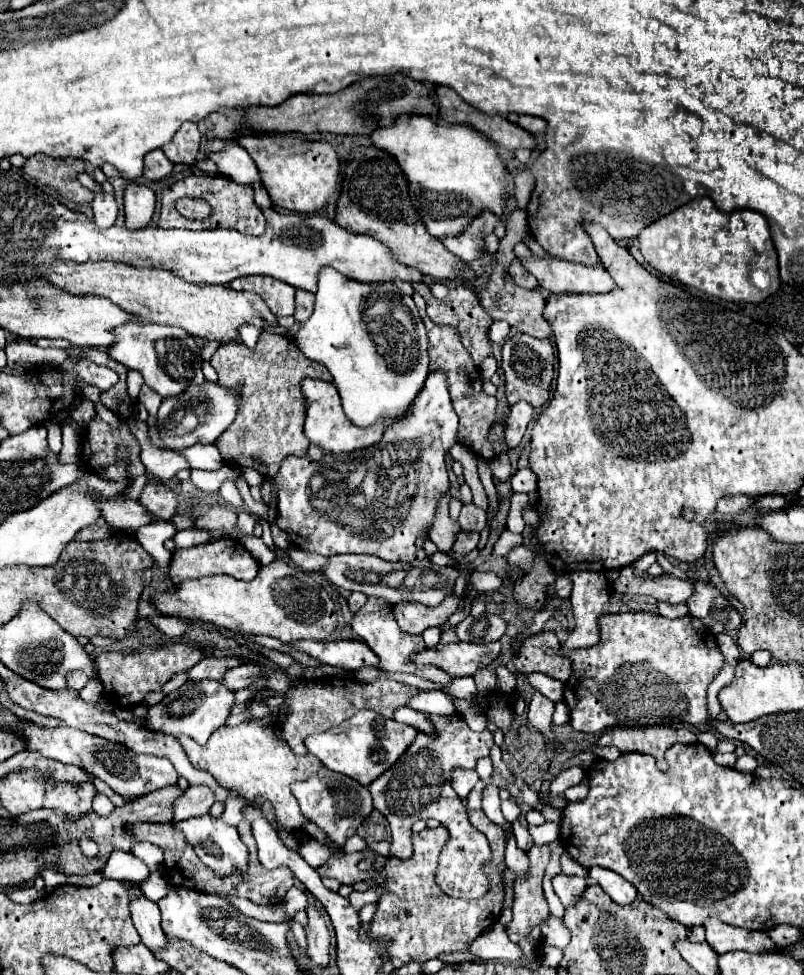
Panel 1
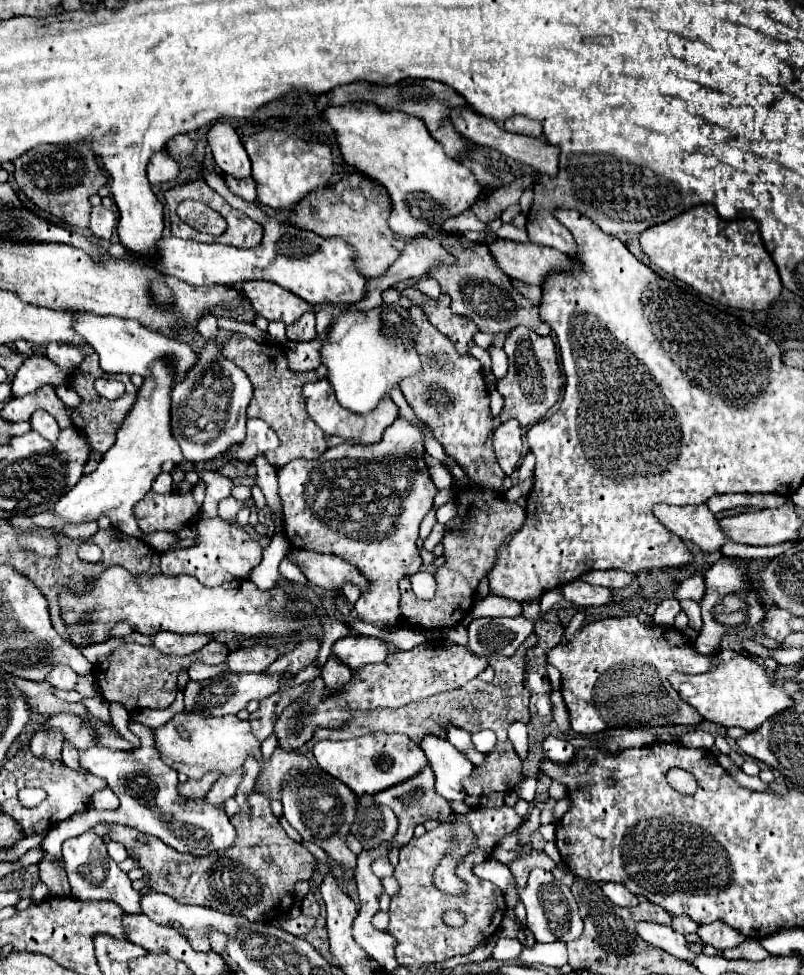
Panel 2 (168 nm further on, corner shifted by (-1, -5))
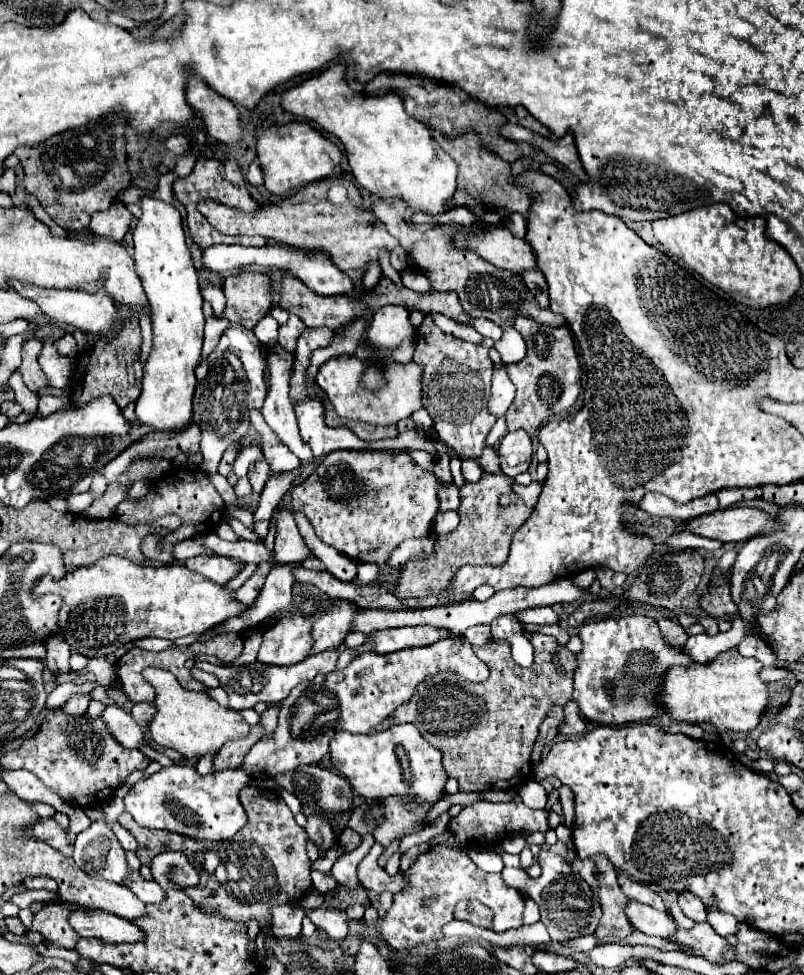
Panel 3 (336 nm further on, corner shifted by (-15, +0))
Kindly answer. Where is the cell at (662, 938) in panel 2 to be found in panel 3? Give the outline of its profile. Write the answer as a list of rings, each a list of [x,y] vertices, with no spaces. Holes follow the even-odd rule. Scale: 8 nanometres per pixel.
[[[629,901],[625,907],[625,915],[631,925],[635,925],[635,929],[643,931],[645,935],[669,937],[675,933],[675,919],[669,913],[661,913],[639,901]]]

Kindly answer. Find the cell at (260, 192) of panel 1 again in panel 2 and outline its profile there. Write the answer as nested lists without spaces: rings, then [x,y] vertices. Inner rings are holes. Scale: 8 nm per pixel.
[[[225,176],[225,182],[227,182],[227,188],[237,194],[239,198],[247,200],[247,202],[257,202],[257,192],[255,192],[255,182],[251,178],[247,180],[235,180],[235,178],[229,178]]]

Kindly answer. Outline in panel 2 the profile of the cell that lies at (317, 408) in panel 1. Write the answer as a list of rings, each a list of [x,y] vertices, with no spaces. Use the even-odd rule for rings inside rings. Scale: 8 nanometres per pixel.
[[[321,376],[319,382],[309,382],[303,386],[303,396],[305,396],[305,408],[311,416],[311,420],[327,434],[327,436],[341,436],[353,444],[363,444],[363,446],[369,446],[369,444],[377,444],[385,432],[385,428],[389,424],[393,424],[393,420],[397,418],[397,406],[393,404],[391,398],[385,398],[385,402],[381,402],[379,410],[375,410],[373,414],[367,414],[367,416],[361,416],[361,414],[353,414],[345,408],[339,406],[339,402],[335,400],[335,392],[333,392],[333,386],[329,384],[327,378]]]

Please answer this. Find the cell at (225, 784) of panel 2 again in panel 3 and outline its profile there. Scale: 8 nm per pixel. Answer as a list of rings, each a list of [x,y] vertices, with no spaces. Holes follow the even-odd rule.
[[[461,635],[427,647],[407,647],[385,655],[369,651],[355,657],[345,669],[319,673],[315,681],[297,685],[281,703],[277,727],[271,735],[261,737],[251,747],[241,769],[253,779],[273,779],[277,773],[295,769],[299,765],[319,763],[327,755],[329,741],[335,737],[335,733],[371,733],[371,729],[389,717],[401,703],[411,699],[419,681],[445,669],[453,669],[457,675],[473,683],[481,683],[489,677],[487,665],[477,659],[469,641]]]

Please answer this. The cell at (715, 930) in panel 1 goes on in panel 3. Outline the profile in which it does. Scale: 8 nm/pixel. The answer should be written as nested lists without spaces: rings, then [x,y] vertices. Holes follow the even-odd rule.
[[[707,905],[707,921],[709,925],[723,937],[729,937],[735,933],[737,929],[737,919],[733,915],[727,915],[727,913],[721,913],[715,905]]]

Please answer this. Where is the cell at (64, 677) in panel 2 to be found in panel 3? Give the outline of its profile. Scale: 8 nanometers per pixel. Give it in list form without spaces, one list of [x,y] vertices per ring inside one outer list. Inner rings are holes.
[[[49,635],[45,639],[45,643],[47,643],[45,645],[45,649],[47,649],[47,657],[45,657],[47,667],[51,671],[61,669],[61,673],[69,673],[69,655],[71,655],[69,645],[59,635]]]

